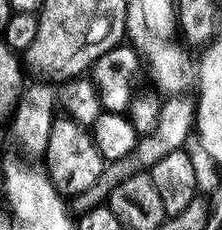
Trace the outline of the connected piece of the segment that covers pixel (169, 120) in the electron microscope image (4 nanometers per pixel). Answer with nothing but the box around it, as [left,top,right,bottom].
[73,97,196,214]

